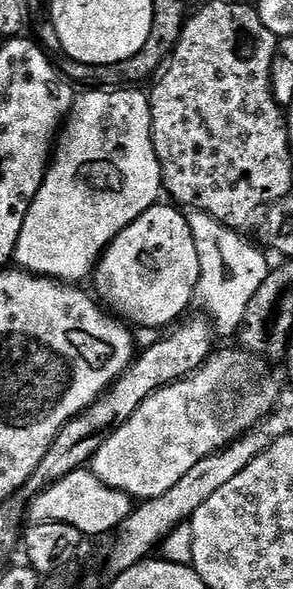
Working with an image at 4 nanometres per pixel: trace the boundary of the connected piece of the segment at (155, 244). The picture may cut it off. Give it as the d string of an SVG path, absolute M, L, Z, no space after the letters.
M153 206L134 219L103 252L93 272L94 294L104 304L111 303L110 310L136 328L170 328L175 323L174 319L195 299L195 286L199 280L199 257L195 254L193 233L187 225L186 214L178 206L163 206Z

